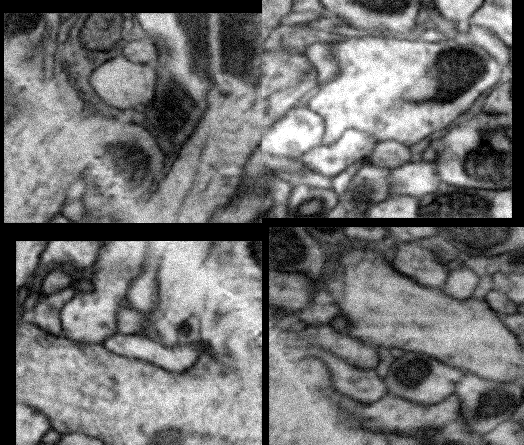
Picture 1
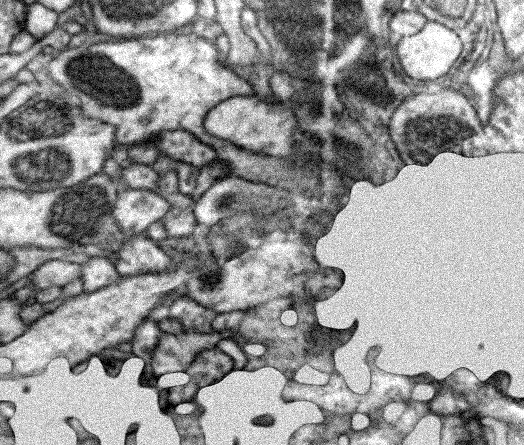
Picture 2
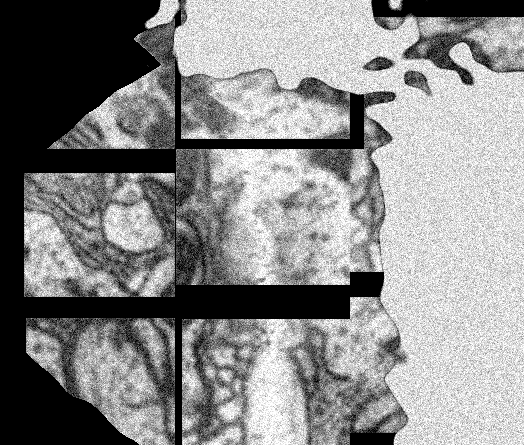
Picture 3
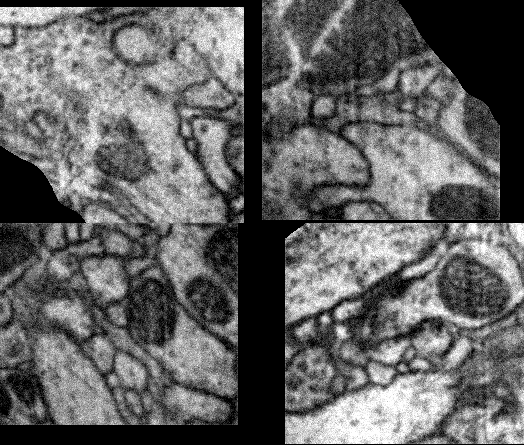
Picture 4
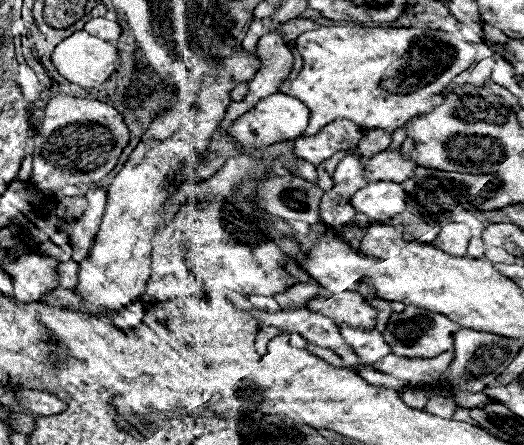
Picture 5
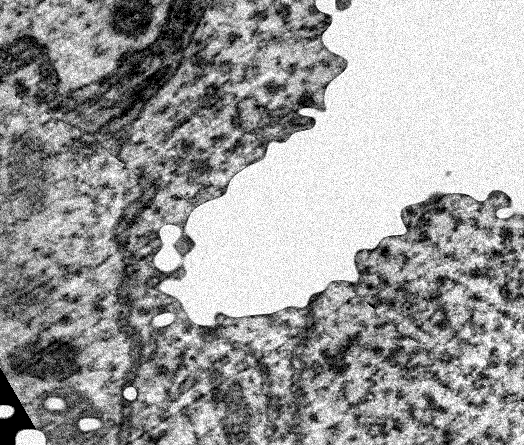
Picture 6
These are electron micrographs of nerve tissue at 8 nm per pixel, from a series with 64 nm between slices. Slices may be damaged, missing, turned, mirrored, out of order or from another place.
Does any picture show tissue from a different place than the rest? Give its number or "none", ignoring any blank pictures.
6

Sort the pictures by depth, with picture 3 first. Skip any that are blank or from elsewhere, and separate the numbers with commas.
3, 4, 2, 5, 1

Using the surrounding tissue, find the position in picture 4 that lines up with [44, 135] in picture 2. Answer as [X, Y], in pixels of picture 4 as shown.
[228, 272]

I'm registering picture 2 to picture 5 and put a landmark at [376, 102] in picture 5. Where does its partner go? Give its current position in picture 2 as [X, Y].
[136, 110]

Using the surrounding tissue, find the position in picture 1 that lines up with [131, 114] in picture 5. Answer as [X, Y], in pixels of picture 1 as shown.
[163, 139]

